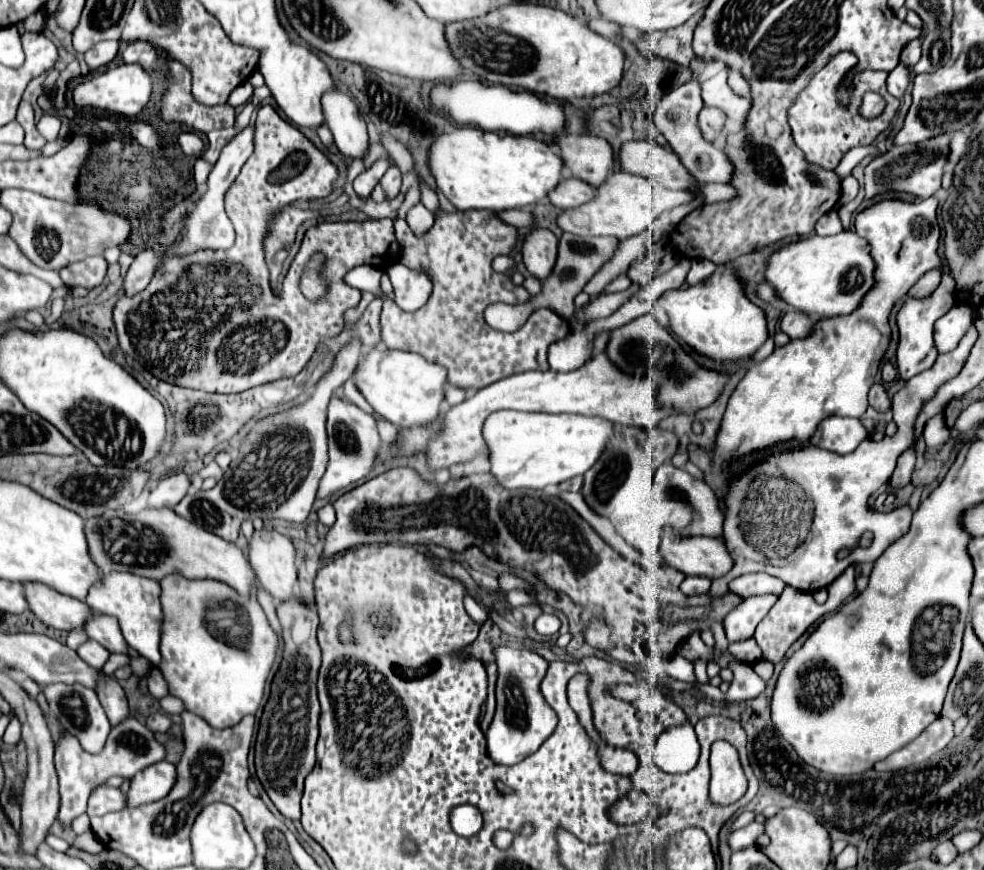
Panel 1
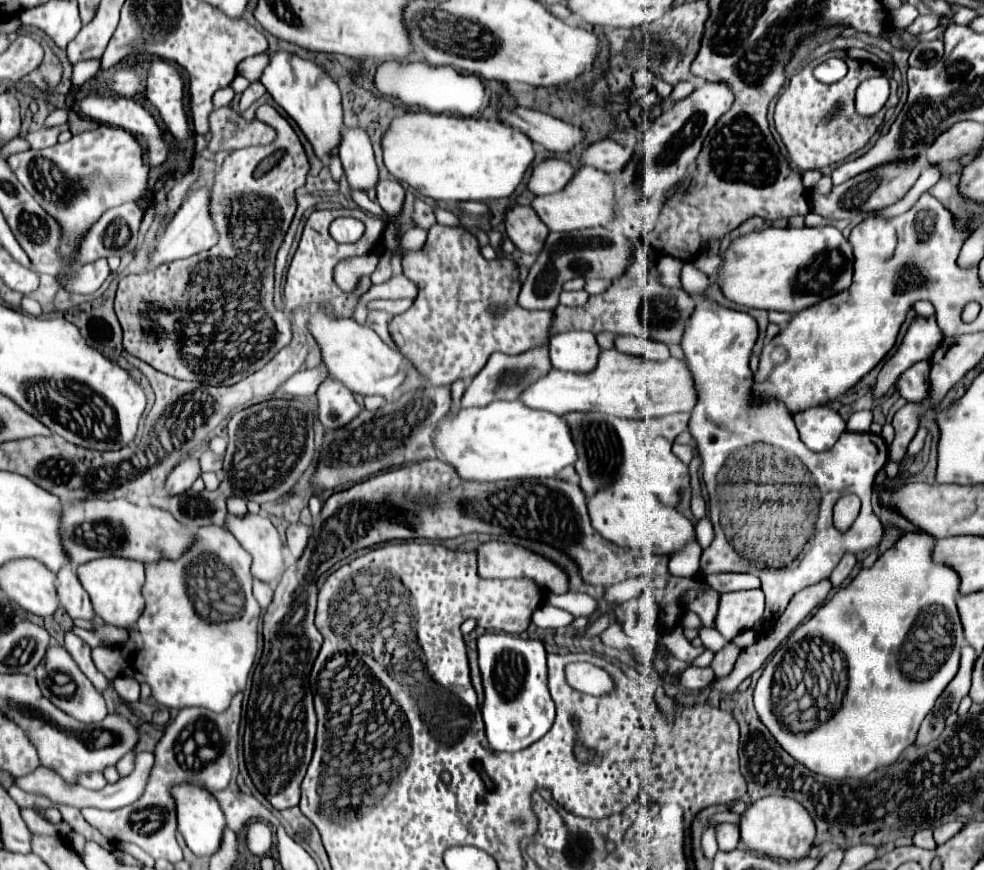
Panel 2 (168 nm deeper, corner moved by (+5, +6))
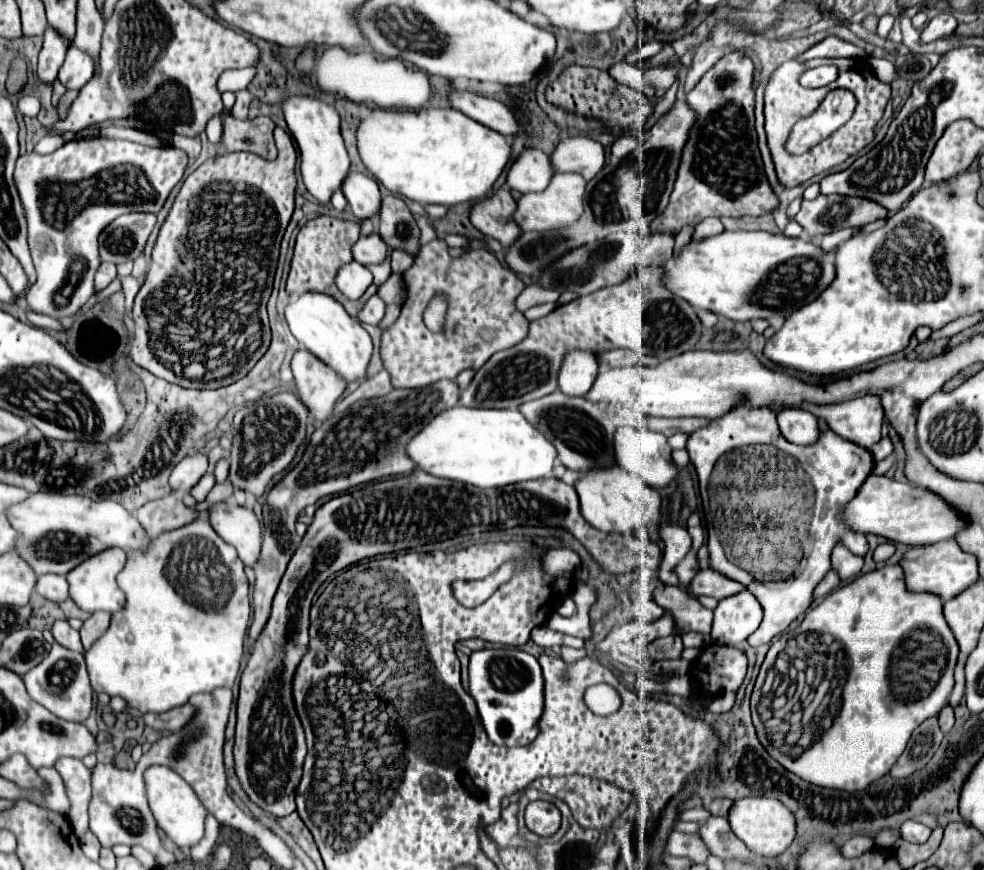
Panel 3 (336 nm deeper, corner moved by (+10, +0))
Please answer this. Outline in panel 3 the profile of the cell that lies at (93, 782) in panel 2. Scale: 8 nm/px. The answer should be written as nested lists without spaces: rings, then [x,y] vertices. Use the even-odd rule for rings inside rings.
[[[61,759],[55,769],[63,777],[67,795],[71,799],[73,811],[69,813],[69,821],[75,833],[83,835],[87,831],[85,811],[91,801],[91,771],[79,759]]]

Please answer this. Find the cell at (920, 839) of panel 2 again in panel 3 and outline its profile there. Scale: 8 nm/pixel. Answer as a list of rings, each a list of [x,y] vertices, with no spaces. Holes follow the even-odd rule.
[[[905,821],[901,825],[901,837],[909,843],[925,843],[931,835],[931,829],[919,821]]]

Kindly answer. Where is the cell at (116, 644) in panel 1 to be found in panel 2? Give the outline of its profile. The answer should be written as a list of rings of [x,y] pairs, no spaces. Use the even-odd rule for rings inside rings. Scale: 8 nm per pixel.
[[[64,565],[56,573],[56,589],[58,589],[58,597],[60,597],[62,607],[68,611],[68,615],[72,619],[88,619],[90,621],[94,617],[90,597],[84,591],[84,587],[80,585],[72,565]]]

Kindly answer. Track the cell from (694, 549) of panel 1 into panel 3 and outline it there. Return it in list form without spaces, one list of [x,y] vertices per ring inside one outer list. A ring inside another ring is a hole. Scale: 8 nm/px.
[[[609,467],[609,471],[597,471],[597,475],[585,475],[575,483],[581,515],[585,521],[603,533],[633,533],[645,529],[653,539],[657,539],[657,529],[661,523],[661,497],[655,489],[645,485],[639,477],[629,475],[621,467]]]

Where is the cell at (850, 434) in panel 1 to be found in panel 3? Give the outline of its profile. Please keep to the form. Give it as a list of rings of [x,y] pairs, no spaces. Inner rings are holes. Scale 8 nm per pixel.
[[[799,407],[785,409],[777,413],[777,423],[783,437],[795,445],[809,447],[819,441],[819,421],[809,411],[803,411]]]

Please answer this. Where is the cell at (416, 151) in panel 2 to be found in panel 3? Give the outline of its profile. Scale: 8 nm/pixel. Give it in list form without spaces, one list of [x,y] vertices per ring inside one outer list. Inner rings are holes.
[[[373,109],[357,129],[357,147],[365,167],[389,191],[421,205],[457,205],[481,201],[493,189],[511,159],[511,141],[457,109],[387,111]]]

